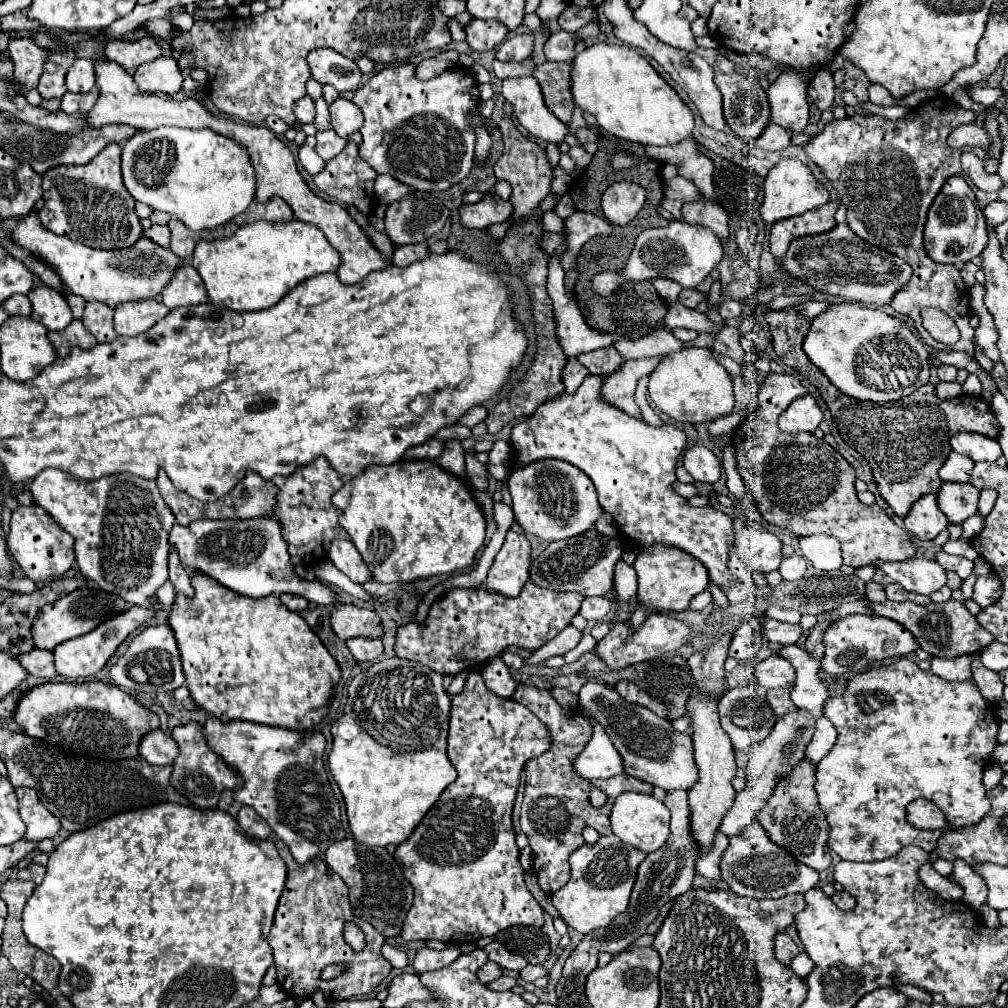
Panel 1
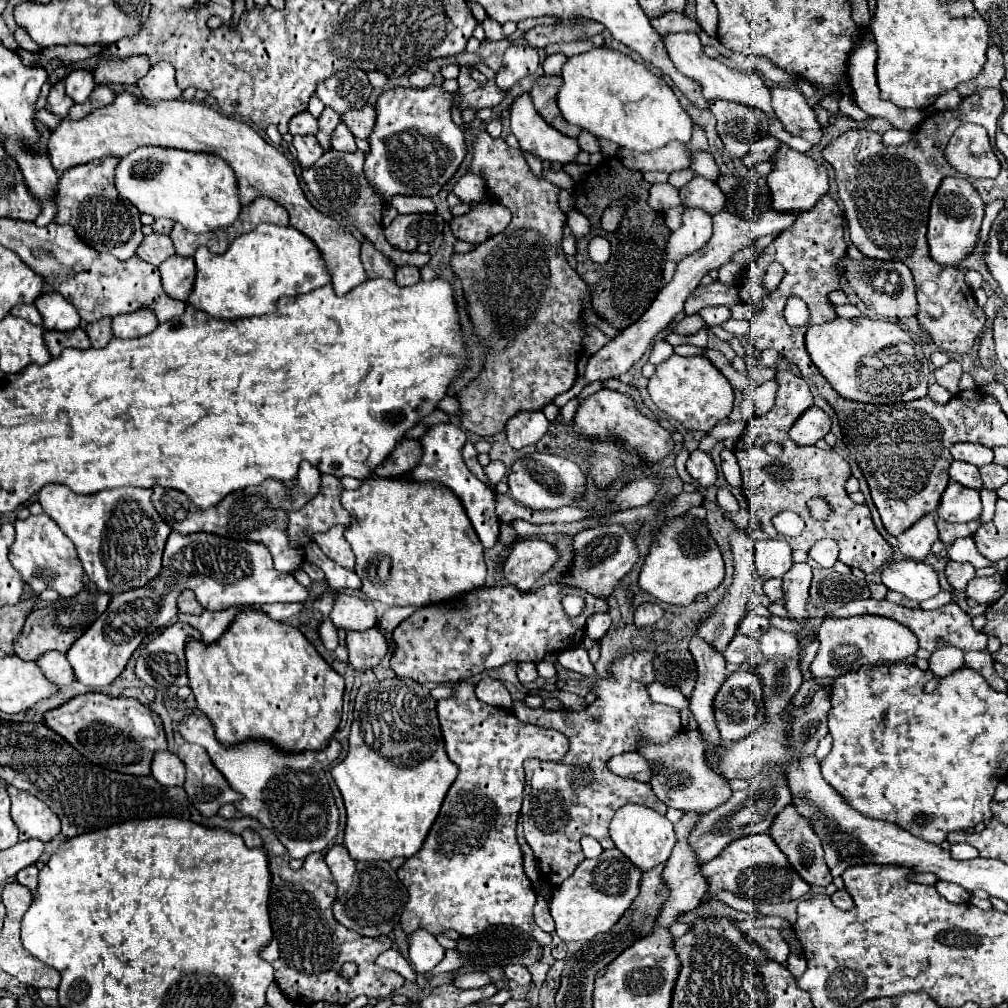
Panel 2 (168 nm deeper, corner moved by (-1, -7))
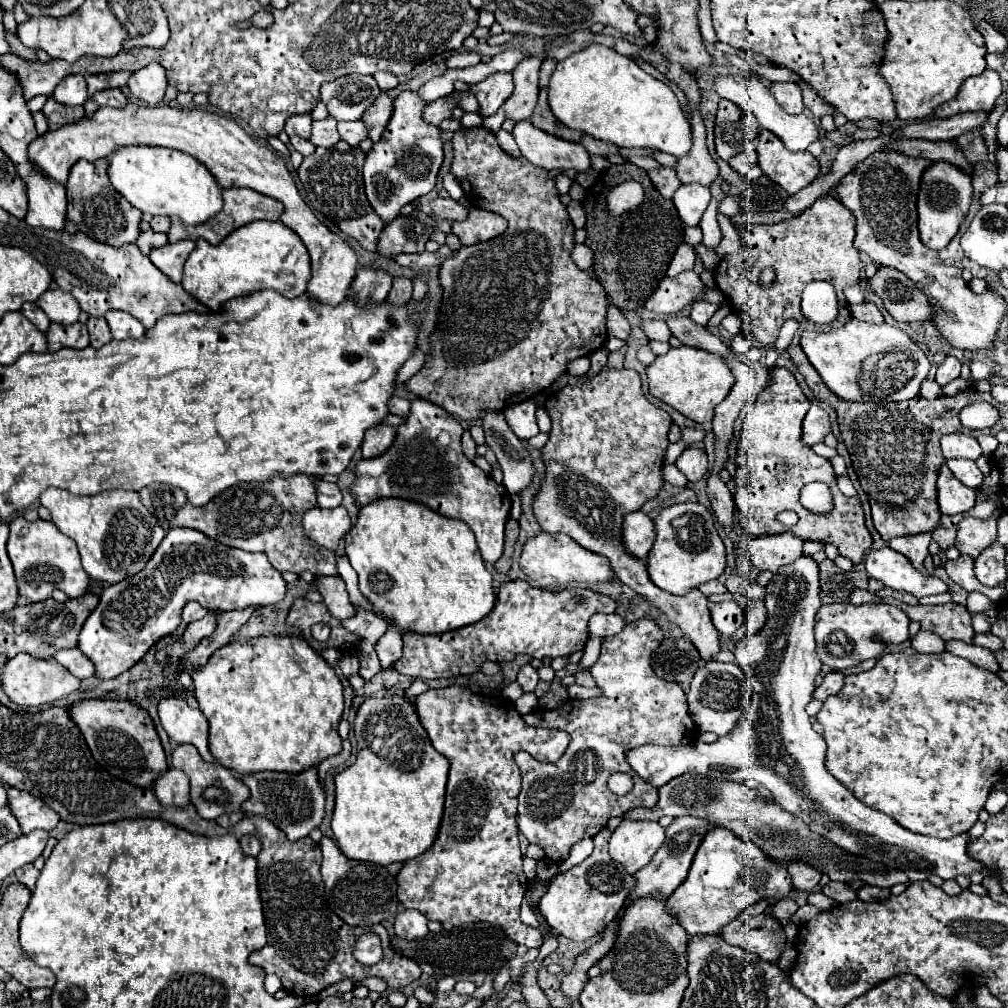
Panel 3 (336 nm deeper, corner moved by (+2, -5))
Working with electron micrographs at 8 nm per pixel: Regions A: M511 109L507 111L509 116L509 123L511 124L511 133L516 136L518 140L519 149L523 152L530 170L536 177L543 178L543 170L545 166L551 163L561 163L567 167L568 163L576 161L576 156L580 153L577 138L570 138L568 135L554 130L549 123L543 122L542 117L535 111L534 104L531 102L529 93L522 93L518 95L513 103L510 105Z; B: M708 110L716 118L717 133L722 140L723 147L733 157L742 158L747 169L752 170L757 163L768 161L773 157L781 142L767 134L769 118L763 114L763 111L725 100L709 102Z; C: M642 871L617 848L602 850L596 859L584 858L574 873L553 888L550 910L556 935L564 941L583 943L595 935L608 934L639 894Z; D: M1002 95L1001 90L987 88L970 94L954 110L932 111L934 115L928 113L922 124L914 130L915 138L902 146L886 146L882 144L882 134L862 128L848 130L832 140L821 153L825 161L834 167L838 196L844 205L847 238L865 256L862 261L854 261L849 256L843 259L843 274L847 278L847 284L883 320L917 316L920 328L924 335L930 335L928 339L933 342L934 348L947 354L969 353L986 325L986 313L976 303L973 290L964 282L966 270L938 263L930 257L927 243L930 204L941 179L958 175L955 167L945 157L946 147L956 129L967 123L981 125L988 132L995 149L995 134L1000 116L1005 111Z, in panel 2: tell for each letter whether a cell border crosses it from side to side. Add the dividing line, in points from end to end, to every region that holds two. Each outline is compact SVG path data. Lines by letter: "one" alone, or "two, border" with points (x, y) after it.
A: two, border (523, 153), (530, 152), (534, 154), (545, 165)
B: two, border (766, 134), (758, 138), (742, 158)
C: one
D: two, border (865, 258), (897, 260), (911, 272), (917, 300), (917, 315)

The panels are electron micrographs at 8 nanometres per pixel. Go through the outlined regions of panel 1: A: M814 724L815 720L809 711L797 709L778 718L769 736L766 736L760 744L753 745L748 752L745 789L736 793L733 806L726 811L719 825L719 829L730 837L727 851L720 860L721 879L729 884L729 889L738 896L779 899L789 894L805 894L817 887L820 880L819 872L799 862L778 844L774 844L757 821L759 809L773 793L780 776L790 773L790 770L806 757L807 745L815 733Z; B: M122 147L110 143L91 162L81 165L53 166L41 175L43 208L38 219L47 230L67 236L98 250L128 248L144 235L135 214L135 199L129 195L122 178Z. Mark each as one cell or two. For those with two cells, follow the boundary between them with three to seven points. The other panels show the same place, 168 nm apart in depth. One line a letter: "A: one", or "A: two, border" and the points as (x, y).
A: two, border (756, 821), (752, 821), (737, 834), (730, 837)
B: one

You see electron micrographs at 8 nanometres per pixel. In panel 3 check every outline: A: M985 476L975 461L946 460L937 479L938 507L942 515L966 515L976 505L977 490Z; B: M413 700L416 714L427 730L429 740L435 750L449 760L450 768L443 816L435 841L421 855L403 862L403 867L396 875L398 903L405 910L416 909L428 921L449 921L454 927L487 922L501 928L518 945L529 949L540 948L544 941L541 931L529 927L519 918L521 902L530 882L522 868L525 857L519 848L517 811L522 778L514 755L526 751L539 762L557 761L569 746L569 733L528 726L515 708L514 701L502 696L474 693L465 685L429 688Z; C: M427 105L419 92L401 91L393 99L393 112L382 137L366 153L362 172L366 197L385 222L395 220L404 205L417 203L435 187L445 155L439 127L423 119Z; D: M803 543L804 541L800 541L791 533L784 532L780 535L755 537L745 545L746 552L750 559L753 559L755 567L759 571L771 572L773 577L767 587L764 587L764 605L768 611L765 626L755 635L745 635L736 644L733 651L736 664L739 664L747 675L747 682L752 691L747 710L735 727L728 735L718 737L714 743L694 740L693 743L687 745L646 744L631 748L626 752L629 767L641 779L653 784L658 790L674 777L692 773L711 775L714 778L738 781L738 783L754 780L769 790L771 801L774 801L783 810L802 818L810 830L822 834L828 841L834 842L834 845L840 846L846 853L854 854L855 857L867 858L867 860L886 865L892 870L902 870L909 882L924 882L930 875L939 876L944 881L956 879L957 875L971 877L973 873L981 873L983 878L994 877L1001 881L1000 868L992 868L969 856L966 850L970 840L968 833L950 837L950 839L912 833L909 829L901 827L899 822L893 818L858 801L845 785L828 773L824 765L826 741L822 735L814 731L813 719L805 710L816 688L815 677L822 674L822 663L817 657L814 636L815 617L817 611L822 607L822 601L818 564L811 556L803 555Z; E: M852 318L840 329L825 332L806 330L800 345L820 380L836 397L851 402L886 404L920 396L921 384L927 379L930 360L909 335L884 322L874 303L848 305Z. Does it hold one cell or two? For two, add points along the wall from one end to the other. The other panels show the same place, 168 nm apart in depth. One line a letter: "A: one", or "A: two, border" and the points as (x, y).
A: two, border (946, 464), (957, 478), (976, 490)
B: one
C: one
D: two, border (803, 555), (790, 563), (784, 564), (773, 574)
E: two, border (852, 318), (855, 317), (873, 323), (883, 322)

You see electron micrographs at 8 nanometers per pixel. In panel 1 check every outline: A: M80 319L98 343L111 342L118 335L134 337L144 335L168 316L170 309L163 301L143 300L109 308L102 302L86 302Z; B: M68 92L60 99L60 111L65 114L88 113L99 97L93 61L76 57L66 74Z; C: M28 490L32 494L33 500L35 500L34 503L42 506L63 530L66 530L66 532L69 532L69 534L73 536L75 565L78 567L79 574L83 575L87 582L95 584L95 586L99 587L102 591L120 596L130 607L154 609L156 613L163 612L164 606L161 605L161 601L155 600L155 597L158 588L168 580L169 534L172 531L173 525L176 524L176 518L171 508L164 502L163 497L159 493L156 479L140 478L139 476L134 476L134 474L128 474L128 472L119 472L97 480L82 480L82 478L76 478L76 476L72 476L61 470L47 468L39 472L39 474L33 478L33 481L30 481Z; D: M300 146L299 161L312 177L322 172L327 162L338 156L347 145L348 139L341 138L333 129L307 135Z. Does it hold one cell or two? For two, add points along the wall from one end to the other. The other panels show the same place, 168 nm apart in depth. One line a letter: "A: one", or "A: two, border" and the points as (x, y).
A: two, border (114, 309), (113, 328), (118, 334)
B: two, border (95, 87), (93, 86), (83, 92), (68, 91)
C: one
D: two, border (315, 134), (314, 151), (325, 163)

